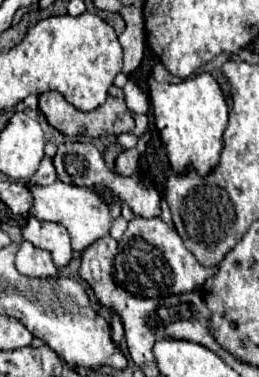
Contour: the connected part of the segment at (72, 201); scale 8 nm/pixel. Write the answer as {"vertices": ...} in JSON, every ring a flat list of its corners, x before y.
{"vertices":[[54,182,50,186,28,186,34,196,32,216,46,222,58,222,62,224,72,240,72,252,84,252,90,244,100,240,102,236,110,234,112,216,108,206,94,194,92,188,80,188,64,182]]}

